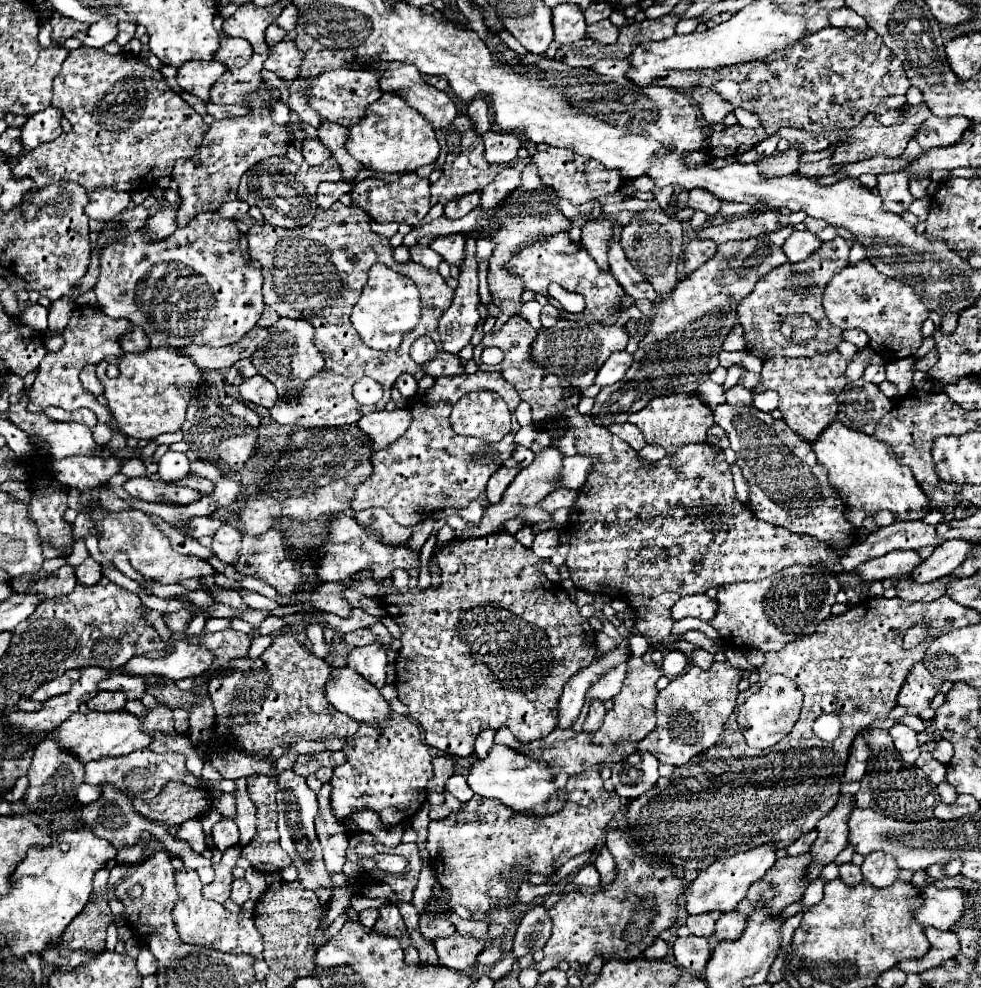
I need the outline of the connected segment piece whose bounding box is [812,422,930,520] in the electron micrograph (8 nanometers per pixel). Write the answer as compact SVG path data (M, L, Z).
M832 422L812 444L818 462L828 468L828 482L846 506L856 506L866 514L888 510L896 520L922 520L930 512L928 496L918 486L910 468L902 468L886 442Z

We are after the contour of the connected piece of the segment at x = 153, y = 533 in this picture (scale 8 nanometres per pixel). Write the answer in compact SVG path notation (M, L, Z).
M106 510L106 516L102 520L100 550L106 560L112 560L116 552L126 552L136 572L162 584L178 584L186 578L202 578L202 576L214 574L214 568L206 560L196 560L196 558L174 552L170 546L170 540L150 522L148 514L144 514L142 510L130 510L130 512Z

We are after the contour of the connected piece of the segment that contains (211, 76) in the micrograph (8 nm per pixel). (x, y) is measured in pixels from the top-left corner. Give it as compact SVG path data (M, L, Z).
M218 60L210 62L186 62L186 66L178 68L178 84L182 90L198 96L200 100L208 102L210 86L220 78L220 74L226 72L226 66Z

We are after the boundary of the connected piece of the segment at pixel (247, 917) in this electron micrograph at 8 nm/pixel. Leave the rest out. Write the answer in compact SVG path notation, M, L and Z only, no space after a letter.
M180 868L176 870L176 888L178 888L178 900L172 908L174 926L186 944L198 944L198 946L210 946L220 952L230 954L250 954L258 956L262 952L262 934L254 926L254 916L250 912L232 914L222 904L214 900L206 900L202 896L202 886L196 870Z

